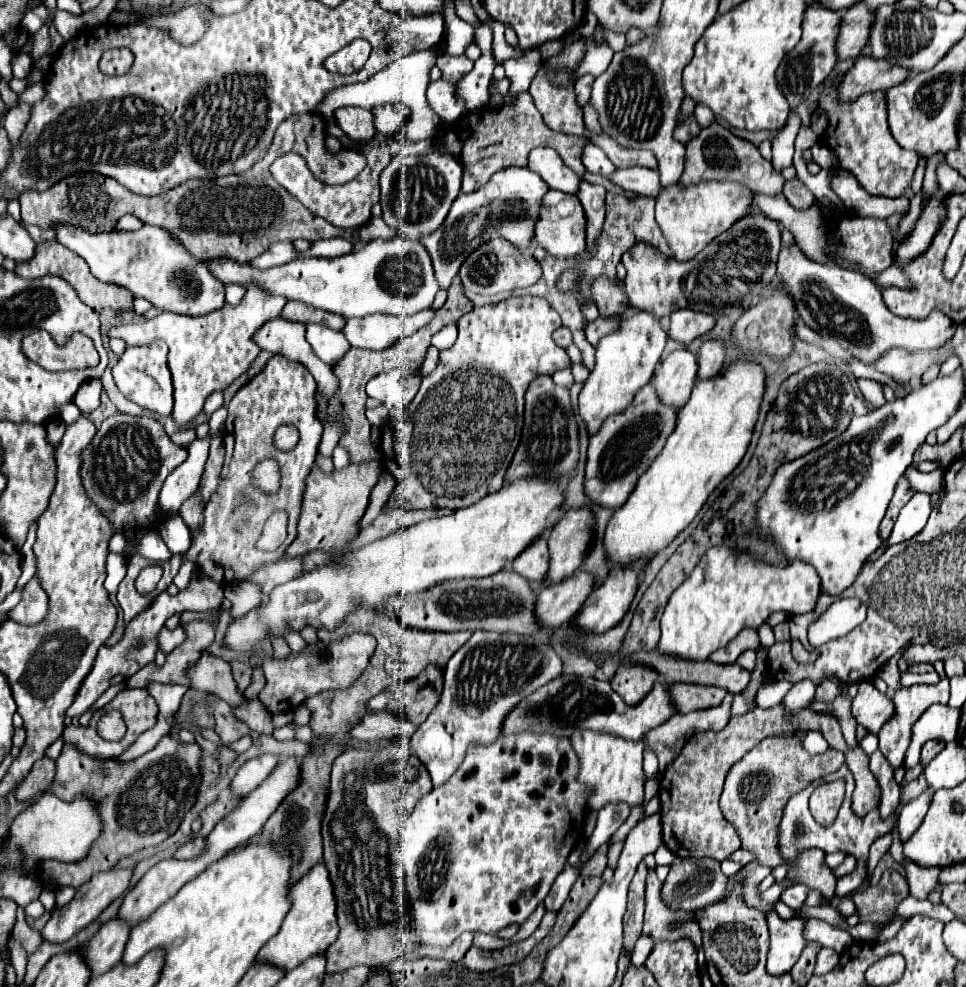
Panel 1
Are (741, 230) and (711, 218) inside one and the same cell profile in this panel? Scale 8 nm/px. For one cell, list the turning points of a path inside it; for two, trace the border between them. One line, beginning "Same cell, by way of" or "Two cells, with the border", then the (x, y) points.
Two cells, with the border (696, 255), (708, 243), (711, 243), (720, 235), (721, 232), (727, 231), (738, 219), (741, 219), (741, 216), (747, 215), (749, 210), (754, 207)

